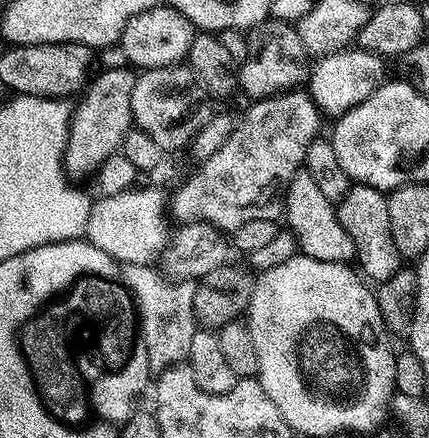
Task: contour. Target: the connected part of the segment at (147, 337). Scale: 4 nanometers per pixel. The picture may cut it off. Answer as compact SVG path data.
M126 264L123 282L137 303L141 344L147 350L149 371L159 374L164 368L188 361L191 338L195 338L199 331L199 317L195 306L197 284L192 280L170 278L164 271L156 272L155 269L153 266Z

